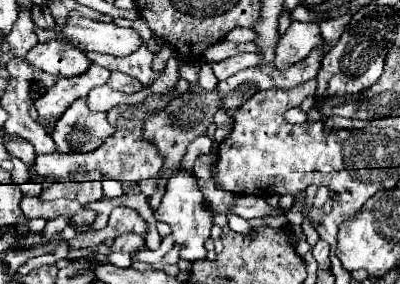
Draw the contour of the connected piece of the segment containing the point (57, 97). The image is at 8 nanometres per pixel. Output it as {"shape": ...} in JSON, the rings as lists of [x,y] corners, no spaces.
{"shape":[[[92,64],[86,74],[58,80],[48,92],[42,94],[40,100],[34,102],[38,110],[38,124],[48,130],[66,112],[66,106],[70,106],[70,102],[88,96],[92,88],[106,84],[108,78],[110,70]]]}

